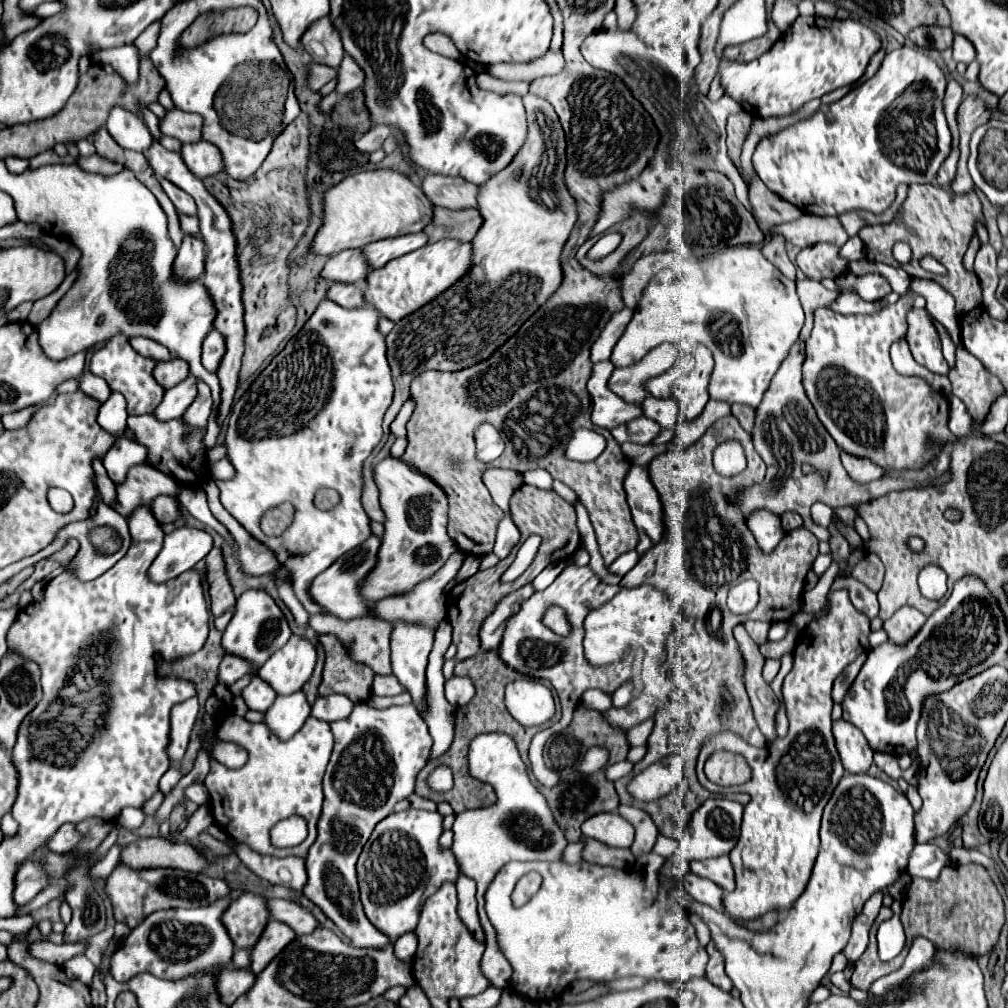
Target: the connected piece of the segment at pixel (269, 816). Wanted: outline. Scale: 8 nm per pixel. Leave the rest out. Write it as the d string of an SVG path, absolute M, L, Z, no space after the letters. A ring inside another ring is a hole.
M225 714L217 720L217 734L221 740L229 740L243 746L249 754L249 760L237 770L229 770L223 764L211 760L211 770L205 778L205 786L211 794L209 810L215 822L233 840L247 844L259 854L279 858L305 858L309 846L315 842L317 836L317 820L321 816L323 800L321 780L333 750L333 734L329 730L329 724L317 718L309 718L305 722L305 728L301 728L301 732L293 736L293 740L281 742L263 724L251 724L235 714ZM293 814L303 816L309 822L309 836L295 848L273 848L269 844L271 824Z

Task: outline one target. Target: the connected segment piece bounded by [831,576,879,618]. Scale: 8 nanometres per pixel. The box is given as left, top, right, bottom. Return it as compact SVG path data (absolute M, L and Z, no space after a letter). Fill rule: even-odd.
M852 576L837 577L831 590L845 589L849 590L849 598L853 602L853 606L863 612L867 618L875 618L879 612L879 602L877 602L877 594L871 592L865 584L861 584L859 580L855 580Z

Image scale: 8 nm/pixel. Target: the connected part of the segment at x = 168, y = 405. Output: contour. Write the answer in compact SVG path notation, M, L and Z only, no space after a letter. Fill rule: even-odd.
M187 376L181 384L165 390L165 396L163 396L161 404L155 408L153 416L161 422L179 418L189 408L189 404L193 402L193 396L197 396L195 382L197 382L197 378Z

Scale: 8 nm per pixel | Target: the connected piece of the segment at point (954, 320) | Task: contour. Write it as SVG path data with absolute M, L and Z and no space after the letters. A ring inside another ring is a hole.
M911 278L911 290L915 294L921 294L927 300L927 312L937 318L951 334L953 342L961 342L961 324L959 324L959 314L955 310L955 300L953 296L943 290L937 282L933 280L923 280L923 278Z

